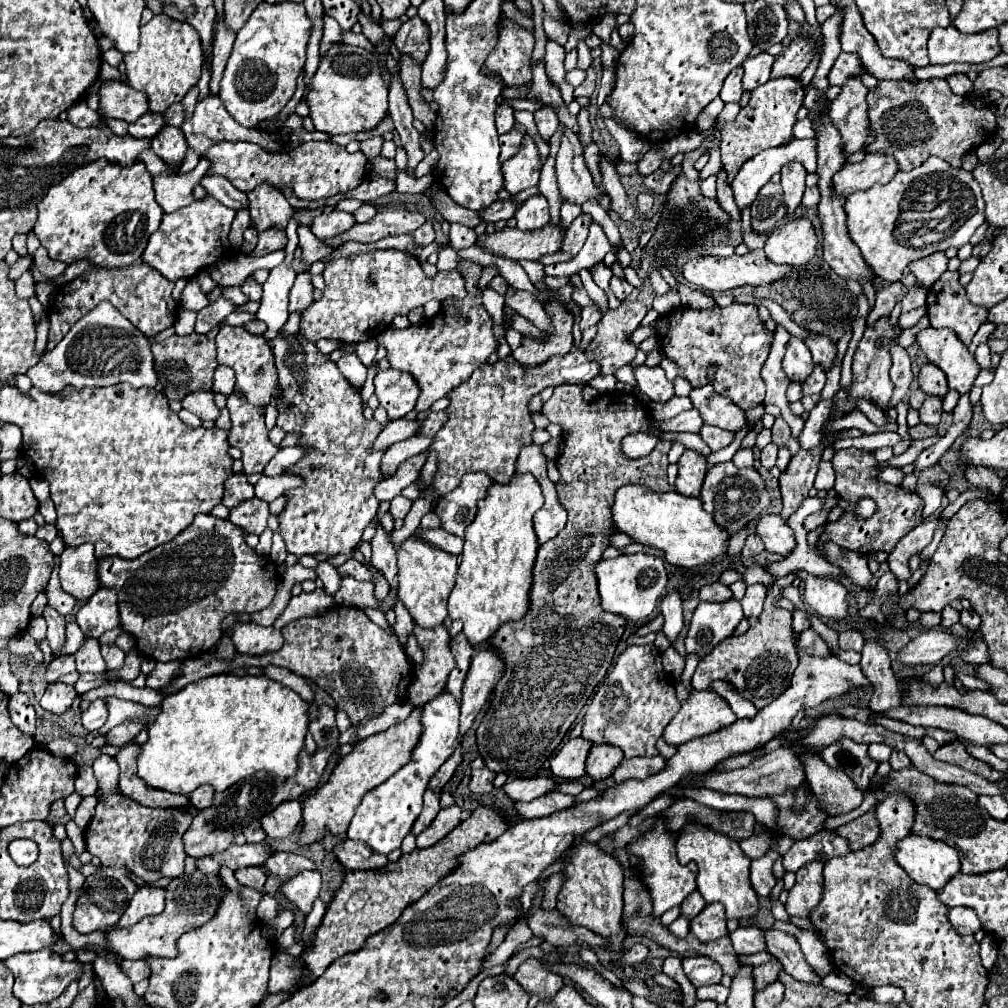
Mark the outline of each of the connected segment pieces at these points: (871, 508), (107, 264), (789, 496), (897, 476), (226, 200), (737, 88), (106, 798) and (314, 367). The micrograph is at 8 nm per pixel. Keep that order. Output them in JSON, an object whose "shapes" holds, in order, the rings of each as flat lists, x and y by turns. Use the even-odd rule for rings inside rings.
{"shapes":[[[862,498,855,507,855,513,862,518,870,518,876,509,875,502,870,498]],[[109,160,85,164,49,188,37,208,39,218,33,232,53,260,71,264,89,258,99,268,125,268,137,262,163,218,163,208,155,200,153,180,143,162,135,162,131,168]],[[821,442,813,452,799,450,799,454,791,458,787,470,779,476,781,496,783,496,781,518,785,522,799,508,799,504,809,496,809,490,813,488,813,480,817,474,817,464,821,460,823,448,825,448,825,444]],[[889,466,878,474,877,479,893,485,900,485,904,477,905,474,898,467]],[[203,176,201,186,209,192,209,196,213,196,221,204,225,204,237,212,249,206,247,194,233,188,233,184,229,184,229,180,225,180,223,176]],[[735,68,727,78,725,78,725,84,721,88,721,100,723,102,739,102,741,100,741,76,743,76,743,68]],[[97,756,91,768,99,782,101,802,97,804,93,820,85,828,87,850,97,856,103,866,127,866,145,882,157,882,165,876,181,876,187,858,183,834,189,830,193,820,189,808,149,808,123,796,119,792,119,766,113,756]],[[301,332,293,334,293,336,281,336,281,334,279,334,277,338,269,340,269,346,271,346,273,354,275,354,275,364,277,364,277,370,279,370,279,382,281,382,281,388,283,388,283,396,285,396,285,400,291,404,291,410,287,410,285,414,279,414,277,426,279,426,283,432,299,432,299,434,301,434,301,446,309,446,309,448,311,448,303,460,299,460,295,466,291,466,291,468,287,470,287,472,293,472,293,474,301,474,301,476,305,478,305,484,303,484,301,488,295,488,293,492,287,492,287,494,285,494,289,500,287,500,285,510,279,514,281,534,283,534,283,540,285,540,285,544,287,544,287,552,297,554,297,556,301,556,301,554,319,554,319,552,323,552,323,554,327,554,327,556,333,556,333,554,349,554,349,552,359,544,359,540,361,540,361,536,363,536,363,530,371,524,371,520,375,518,377,508,379,508,379,502,377,502,377,498,373,496,373,488,383,480,383,474,381,474,381,470,379,470,379,462,381,462,383,452,371,452,371,444,373,444,373,440,377,438,377,434,381,432,381,426,379,426,375,420,365,420,365,418,363,418,363,408,361,408,361,396,359,396,359,392,357,392,357,390,349,384,349,380,339,372,337,364,335,364,333,360,329,360,329,356,321,354,313,342,305,340,305,338,301,336]]]}

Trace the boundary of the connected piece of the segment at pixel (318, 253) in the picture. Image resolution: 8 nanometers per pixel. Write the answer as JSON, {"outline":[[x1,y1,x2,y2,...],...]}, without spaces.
{"outline":[[299,226,299,246,303,248,303,258,309,264,325,258,333,250,329,246,323,246,323,240,317,240,307,226]]}

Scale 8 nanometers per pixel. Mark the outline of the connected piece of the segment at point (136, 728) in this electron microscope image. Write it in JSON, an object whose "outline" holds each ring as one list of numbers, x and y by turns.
{"outline":[[133,720,133,722,125,722,121,726,115,726,113,730,109,730,105,734,105,742,109,746,123,746,125,742,133,740,143,728,143,720]]}

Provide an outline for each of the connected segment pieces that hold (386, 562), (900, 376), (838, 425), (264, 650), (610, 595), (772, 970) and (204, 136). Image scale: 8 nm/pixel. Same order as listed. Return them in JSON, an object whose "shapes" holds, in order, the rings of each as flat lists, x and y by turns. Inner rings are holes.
{"shapes":[[[381,524,375,526,375,536,371,538,373,558,371,564,383,572,383,576,389,580,391,588,397,586,397,558,395,558,395,546,389,540,389,534,383,530]],[[893,344,890,348,892,357,892,366,889,371,891,380,895,384,895,392,891,396,891,406,895,406,901,398,906,398,909,392,910,384,913,380,913,373,911,371,911,360,906,350]],[[855,410,855,412,851,412,851,414,845,414,845,416,839,418,839,420,827,422,827,424,823,426,823,434,829,432,829,430,843,430,843,428,859,428,859,430,865,432,865,434,875,434,875,432,884,431,897,432,898,425,897,423,888,423,883,426,883,428,881,428,881,426,875,426,873,422,869,422,869,418,867,418,863,412]],[[237,622,233,626,231,640,241,654,249,656,263,656,269,652,277,652,283,646,283,636,275,628,265,628,253,622]],[[645,552,621,554,613,560,599,560,595,566,595,572,597,572,597,582,599,582,601,606,607,612,619,614,633,622,647,618,657,608,657,602,663,596,663,590,669,578,663,566,663,560]],[[771,960,767,964,761,964,757,968,753,968,753,980,755,980,755,990,767,988,769,984,773,984,777,980,777,974,781,970,781,962]],[[207,96,207,98,203,98,203,100,197,104,197,108,195,108,193,118,187,120,187,122,183,122,181,130,183,130,185,138,187,138,187,144,189,144,199,156,203,156,209,146,213,146,215,142,221,142,221,140,229,140,229,142,239,142,239,140,255,142,255,144,259,144,261,148,265,148,265,150,269,150,269,152,279,152,281,146,283,146,281,136,275,134,275,132,267,132,267,130,259,130,259,128,245,128,245,126,237,124,237,122,233,120,233,116,229,116,229,112,225,110,225,106,221,104,221,98,219,98,219,96]]]}

